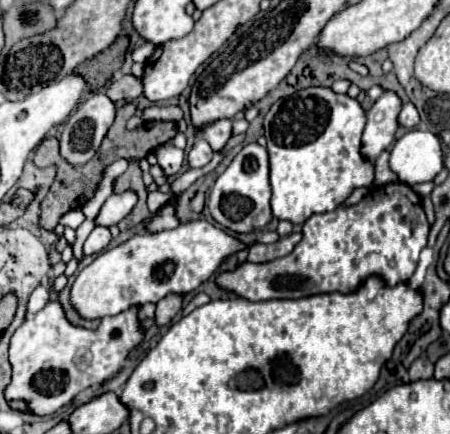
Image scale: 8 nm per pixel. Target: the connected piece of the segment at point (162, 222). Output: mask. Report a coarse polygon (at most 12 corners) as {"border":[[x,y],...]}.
{"border":[[167,203],[145,231],[173,229],[179,225],[175,207]]}

